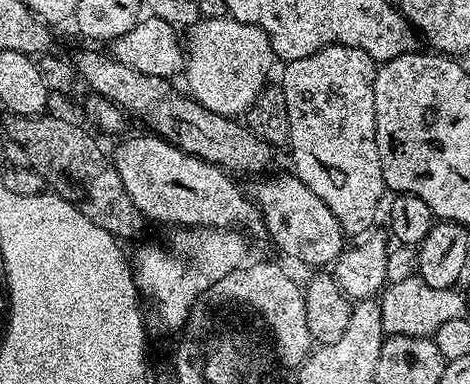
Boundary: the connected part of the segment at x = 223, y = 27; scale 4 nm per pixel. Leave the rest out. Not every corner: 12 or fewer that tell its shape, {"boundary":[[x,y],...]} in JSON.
{"boundary":[[204,18],[185,42],[190,97],[246,115],[269,82],[267,33]]}

